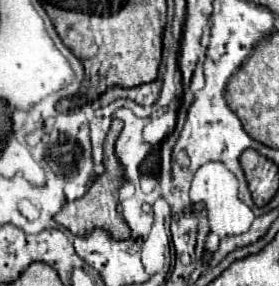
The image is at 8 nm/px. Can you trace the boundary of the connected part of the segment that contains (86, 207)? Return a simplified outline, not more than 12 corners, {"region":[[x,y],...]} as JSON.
{"region":[[113,119],[103,155],[105,173],[55,217],[73,235],[95,227],[129,239],[119,213],[123,165],[115,157],[123,121]]}

